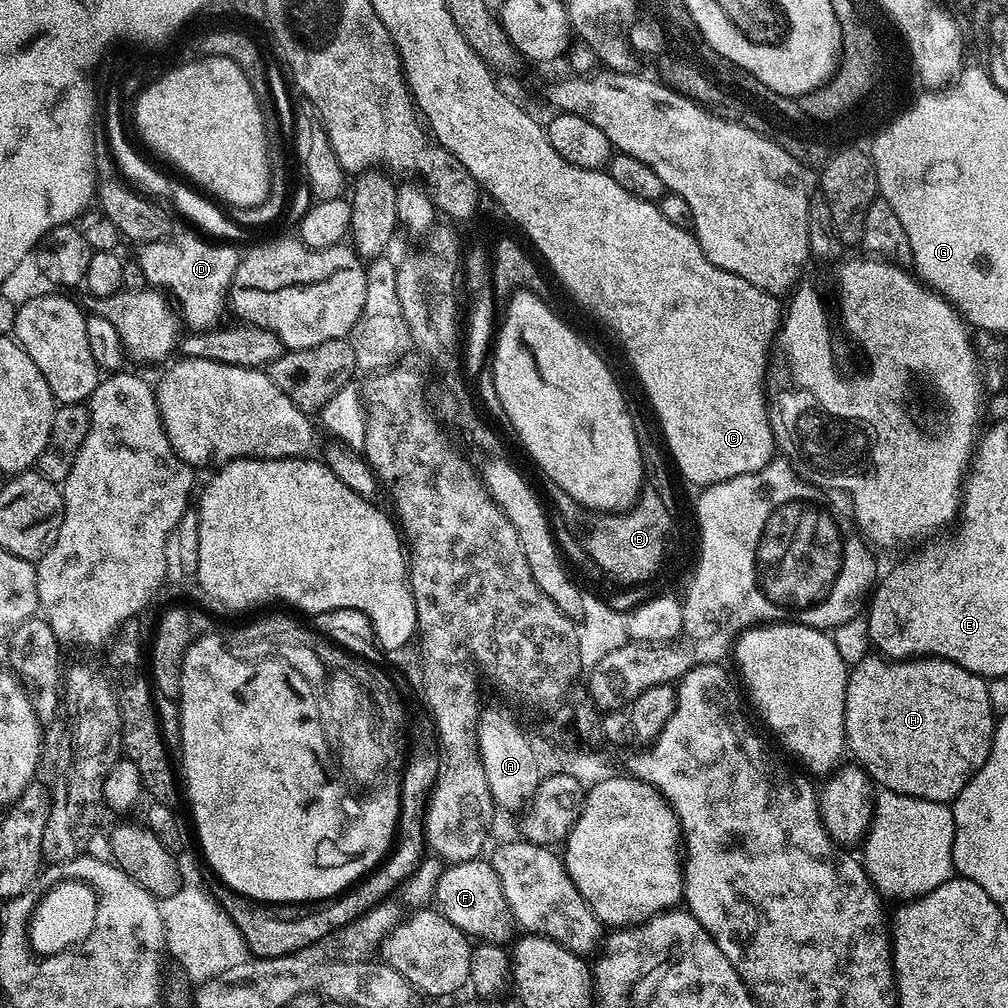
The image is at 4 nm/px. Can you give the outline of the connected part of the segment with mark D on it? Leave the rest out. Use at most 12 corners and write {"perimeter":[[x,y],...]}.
{"perimeter":[[195,231],[139,245],[189,329],[226,312],[238,252]]}

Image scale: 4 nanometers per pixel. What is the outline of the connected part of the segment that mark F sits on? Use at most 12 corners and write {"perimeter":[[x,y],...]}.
{"perimeter":[[487,859],[448,864],[435,907],[465,936],[513,939],[502,882]]}

